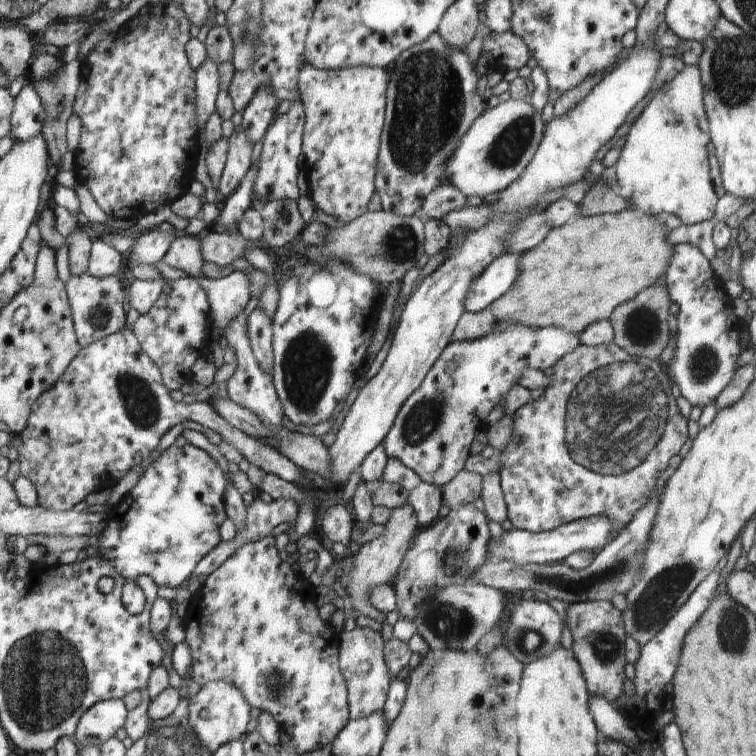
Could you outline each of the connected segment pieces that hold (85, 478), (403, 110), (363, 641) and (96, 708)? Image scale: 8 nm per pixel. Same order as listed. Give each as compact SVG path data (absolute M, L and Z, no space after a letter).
M129 326L85 346L69 365L72 370L64 374L64 382L60 382L60 386L52 385L47 390L48 394L41 398L40 405L36 406L36 414L31 414L32 426L28 426L28 430L24 429L24 434L17 436L21 439L21 443L16 446L20 474L35 486L37 504L48 510L70 511L74 504L82 502L90 492L112 489L116 486L116 480L124 476L124 472L138 466L158 446L160 438L184 420L194 420L200 426L217 432L222 440L232 444L250 464L258 465L265 473L275 474L294 484L300 480L300 470L294 463L270 444L229 425L210 403L201 401L184 404L174 401L162 382L160 369L144 352Z
M437 32L424 42L404 50L393 65L387 84L385 121L379 144L375 187L382 210L407 217L418 213L424 198L445 182L446 161L476 118L486 110L486 101L476 92L476 83L480 79L476 62L473 64L464 50L451 47Z
M356 627L353 631L343 630L340 632L340 637L339 669L347 684L349 718L352 720L366 718L367 716L382 710L382 707L387 699L389 686L391 685L393 679L384 660L384 641L378 631L370 629L369 627Z
M123 699L98 701L83 714L75 738L84 746L99 746L124 726L129 711Z

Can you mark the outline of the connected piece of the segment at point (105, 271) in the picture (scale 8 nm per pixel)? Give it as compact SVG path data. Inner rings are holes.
M100 240L92 243L86 273L99 279L117 276L120 266L122 266L122 256L111 245Z

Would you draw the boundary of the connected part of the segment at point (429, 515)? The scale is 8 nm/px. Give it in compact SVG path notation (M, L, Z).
M421 481L407 496L407 502L414 509L420 529L430 526L438 519L443 505L443 490L441 487Z

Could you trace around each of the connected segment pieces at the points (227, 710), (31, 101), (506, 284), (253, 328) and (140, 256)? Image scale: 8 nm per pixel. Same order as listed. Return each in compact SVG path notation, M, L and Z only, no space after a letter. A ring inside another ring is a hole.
M212 681L204 683L198 693L189 698L187 715L189 725L199 741L213 754L220 745L246 735L250 708L251 706L244 700L244 695L235 686L229 685L226 681Z
M26 82L13 103L9 135L16 141L35 137L41 132L47 114L34 87Z
M502 253L496 257L471 284L471 290L464 298L466 311L477 313L498 300L519 277L518 253Z
M255 308L247 318L247 333L252 354L257 360L258 366L261 366L262 370L271 376L273 365L271 318L258 308Z
M158 226L153 227L146 234L142 234L135 240L133 247L130 249L129 260L132 262L131 266L155 265L162 260L175 237L164 232Z

